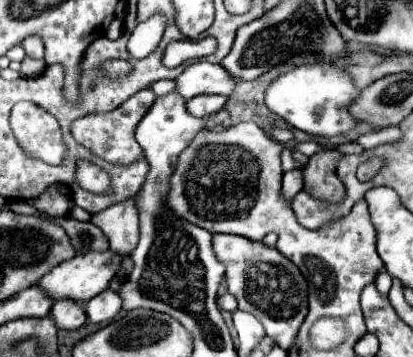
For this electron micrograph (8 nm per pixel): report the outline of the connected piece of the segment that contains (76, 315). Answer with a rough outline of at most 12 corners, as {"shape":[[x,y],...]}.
{"shape":[[55,301],[49,315],[57,329],[87,323],[83,303]]}

